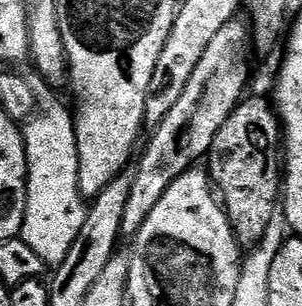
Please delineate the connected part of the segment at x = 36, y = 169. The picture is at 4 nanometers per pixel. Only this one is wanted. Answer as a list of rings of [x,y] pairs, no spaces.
[[[31,74],[27,76],[27,81],[35,91],[35,107],[38,111],[22,129],[27,155],[27,205],[21,238],[45,266],[58,266],[65,262],[65,254],[69,254],[69,246],[73,246],[73,241],[77,239],[89,207],[79,189],[75,118],[72,109],[68,105],[66,108],[55,97],[56,89],[48,87],[42,77]]]

